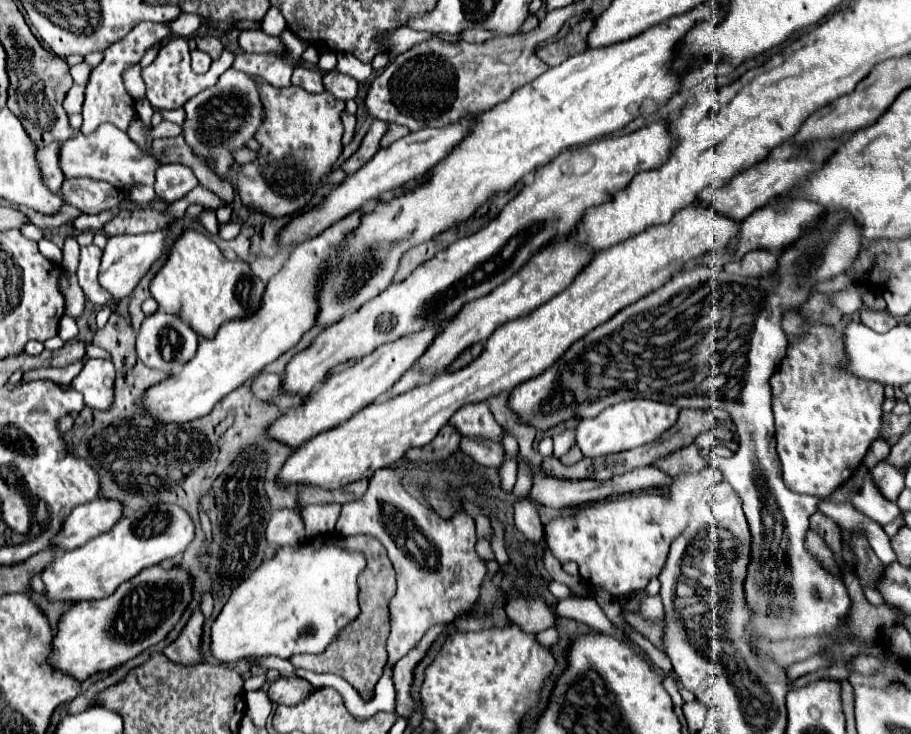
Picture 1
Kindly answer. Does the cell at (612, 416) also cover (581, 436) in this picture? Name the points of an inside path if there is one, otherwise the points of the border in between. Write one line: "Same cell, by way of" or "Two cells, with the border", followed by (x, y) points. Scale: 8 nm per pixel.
Same cell, by way of (607, 432), (585, 429)

